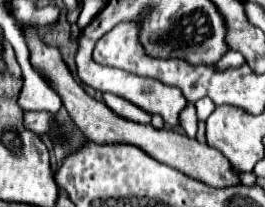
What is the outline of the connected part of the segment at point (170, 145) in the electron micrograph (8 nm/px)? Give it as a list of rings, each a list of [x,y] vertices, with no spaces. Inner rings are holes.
[[[20,25],[20,27],[24,31],[24,39],[26,39],[26,45],[30,51],[32,67],[48,81],[50,89],[60,95],[62,107],[66,107],[72,121],[80,127],[80,131],[88,139],[92,139],[96,143],[130,143],[130,145],[136,145],[136,147],[144,149],[148,155],[156,157],[158,161],[162,161],[162,163],[166,163],[166,165],[170,165],[170,167],[174,167],[174,169],[178,169],[178,171],[182,171],[182,173],[186,173],[198,181],[204,181],[206,185],[212,185],[212,187],[230,187],[230,185],[240,183],[238,177],[232,173],[230,161],[218,149],[202,145],[196,139],[190,139],[178,131],[154,129],[150,123],[142,125],[142,123],[134,123],[130,119],[124,119],[124,117],[116,115],[112,109],[108,109],[102,101],[96,101],[94,97],[90,97],[80,87],[80,83],[74,79],[74,75],[72,75],[70,67],[66,65],[66,61],[62,59],[60,51],[56,47],[46,45],[34,27],[24,27],[24,25]]]

